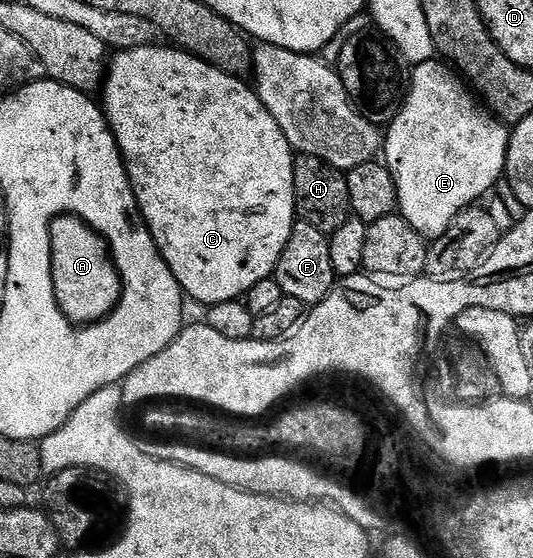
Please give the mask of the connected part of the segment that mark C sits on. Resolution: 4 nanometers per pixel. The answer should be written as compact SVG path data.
M155 44L131 50L120 50L109 59L100 91L102 112L106 116L110 131L114 133L114 139L122 154L122 163L126 165L138 207L148 224L148 232L152 232L152 240L156 240L156 248L160 256L164 256L168 268L172 268L172 276L176 276L183 295L189 301L191 298L194 302L203 302L203 307L206 308L225 302L236 302L245 299L246 293L256 288L260 280L273 275L276 264L284 252L284 244L288 244L288 236L292 236L292 228L296 221L294 209L294 159L296 154L290 141L284 136L280 124L272 120L272 116L266 111L258 95L247 83L246 86L242 83L245 81L241 77L225 74L220 68L200 60L195 54L187 54L181 48L175 48L170 44L162 45Z

